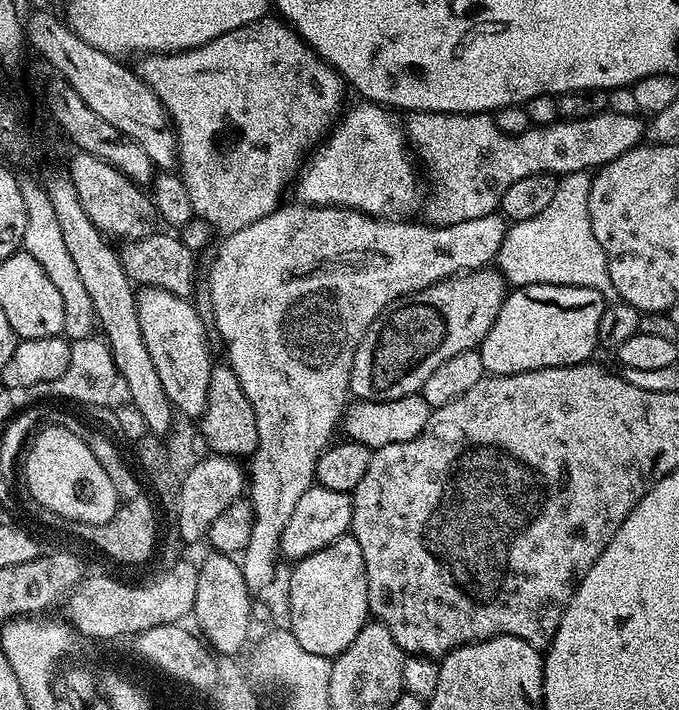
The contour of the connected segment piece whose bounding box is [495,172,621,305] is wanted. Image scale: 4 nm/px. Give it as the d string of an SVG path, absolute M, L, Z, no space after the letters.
M570 172L559 177L556 185L556 193L553 200L546 206L546 210L541 210L539 214L534 214L534 218L526 218L525 220L517 220L511 225L506 234L506 238L502 242L502 250L498 250L495 263L498 265L498 271L509 285L516 280L528 280L532 284L573 284L576 288L593 288L598 290L598 294L604 296L605 305L621 303L618 290L614 290L614 282L610 282L610 270L608 269L608 259L602 250L602 246L598 246L598 238L594 238L594 226L590 226L590 190L592 189L592 176L588 172Z

